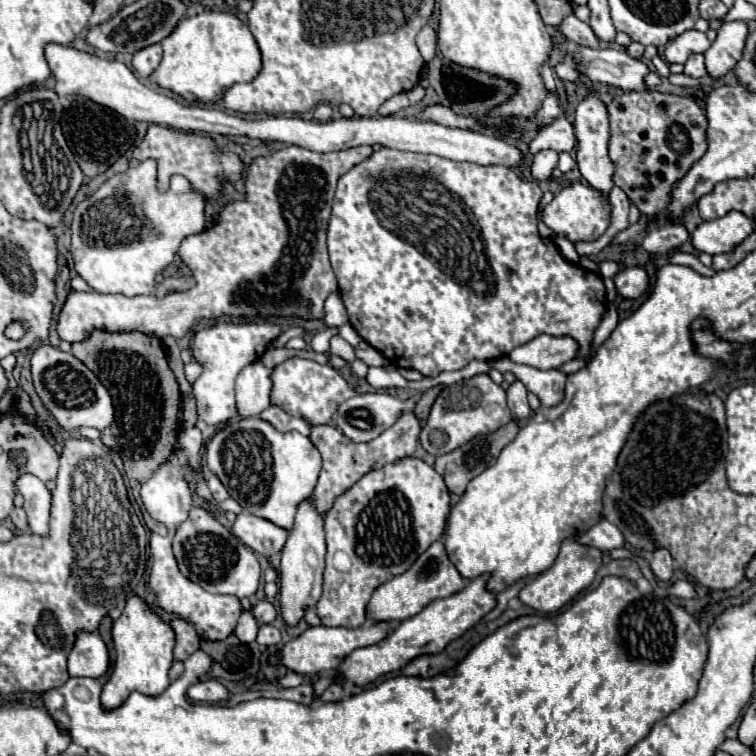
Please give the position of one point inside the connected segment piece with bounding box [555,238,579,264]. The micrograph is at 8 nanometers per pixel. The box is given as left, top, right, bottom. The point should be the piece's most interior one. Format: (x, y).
(567, 249)

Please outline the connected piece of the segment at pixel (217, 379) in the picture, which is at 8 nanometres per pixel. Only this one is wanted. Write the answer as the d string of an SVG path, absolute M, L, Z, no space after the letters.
M271 318L263 320L249 320L247 322L232 323L221 321L197 332L192 338L192 354L203 370L201 376L193 384L193 392L197 398L197 412L199 418L207 424L223 424L231 418L239 418L235 406L235 380L247 364L257 362L267 346L281 334L281 328Z

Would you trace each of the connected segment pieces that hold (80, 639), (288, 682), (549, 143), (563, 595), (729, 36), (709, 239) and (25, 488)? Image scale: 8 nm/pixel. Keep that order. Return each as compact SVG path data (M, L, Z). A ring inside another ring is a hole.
M97 632L79 634L69 654L69 676L101 678L109 670L107 648Z
M287 672L283 678L275 680L275 684L281 686L281 688L293 688L293 686L299 686L301 682L303 682L303 676L299 676L295 672Z
M555 118L549 126L541 128L537 138L529 144L531 154L537 154L539 150L551 148L555 152L571 152L575 146L575 132L573 126L565 118Z
M567 538L563 540L561 544L561 552L555 560L555 564L535 576L531 582L527 582L521 592L519 592L519 600L539 612L545 612L545 614L551 614L551 612L557 612L559 608L563 608L571 598L575 598L581 590L585 590L587 586L591 586L591 582L595 580L595 572L597 568L601 566L601 550L599 548L593 548L593 546L583 546L581 542L577 542L575 538Z
M725 22L717 30L717 38L711 48L705 52L705 68L711 78L721 78L743 56L743 46L747 38L747 24L745 22Z
M729 212L723 218L707 220L697 226L693 232L693 246L699 252L723 254L731 252L755 230L755 222L741 212Z
M21 474L15 480L17 492L25 498L23 510L27 512L31 532L45 536L49 530L49 508L51 508L51 492L45 482L35 478L33 474Z

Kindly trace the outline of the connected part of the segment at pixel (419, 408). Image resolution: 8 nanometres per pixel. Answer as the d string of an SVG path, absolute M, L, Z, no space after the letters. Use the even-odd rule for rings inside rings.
M435 386L435 388L429 388L429 390L425 390L425 392L421 394L421 398L419 398L417 406L415 406L415 414L417 414L417 418L419 418L421 422L425 422L425 420L427 420L429 410L431 410L431 406L433 406L435 398L439 396L441 388L443 388L443 386Z

